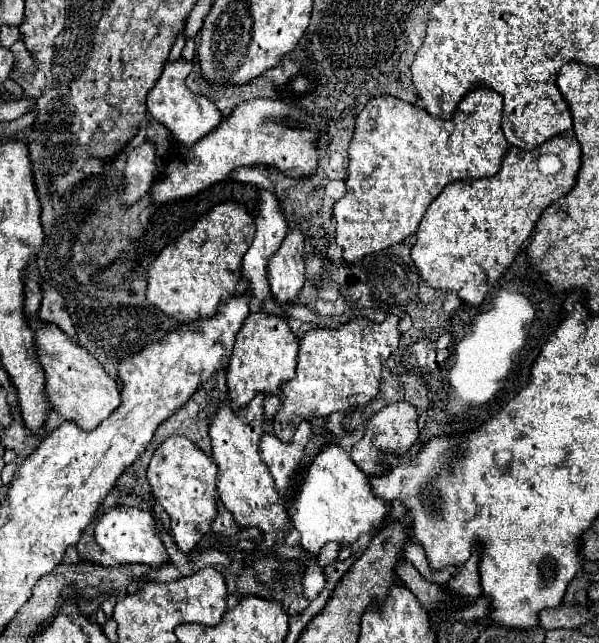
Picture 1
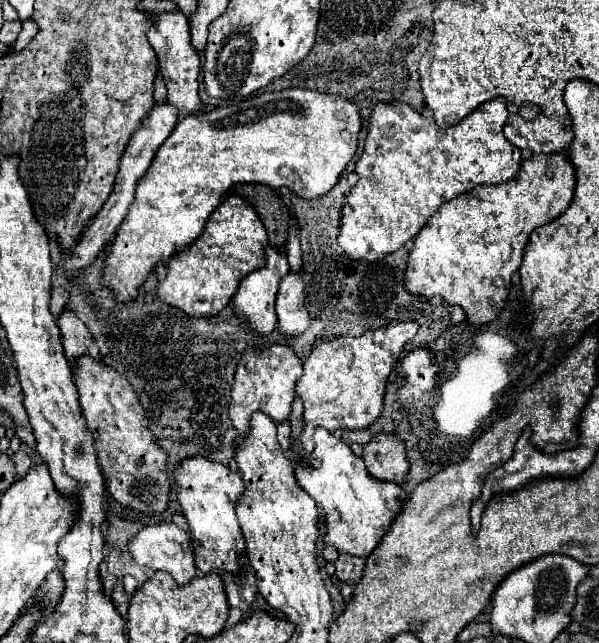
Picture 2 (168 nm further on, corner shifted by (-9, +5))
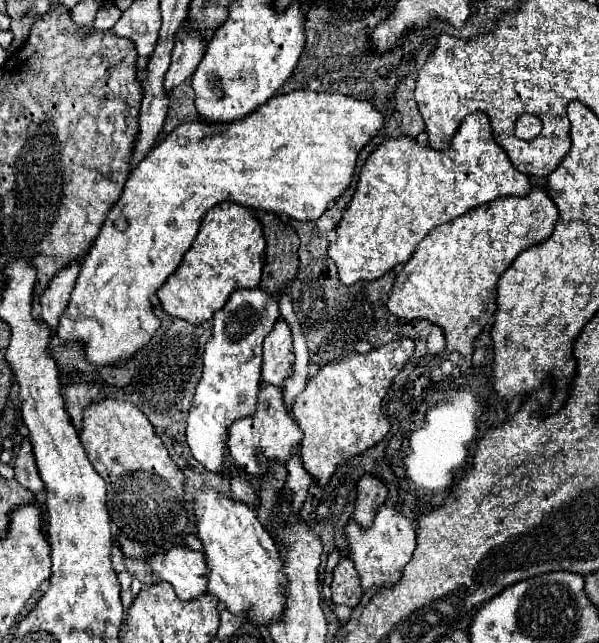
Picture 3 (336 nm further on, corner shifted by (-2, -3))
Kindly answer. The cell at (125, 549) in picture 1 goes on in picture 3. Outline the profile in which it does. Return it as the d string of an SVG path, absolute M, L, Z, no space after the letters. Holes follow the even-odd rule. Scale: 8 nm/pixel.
M170 547L164 555L150 559L154 573L168 581L176 595L184 601L208 593L208 567L204 567L204 553L186 547Z

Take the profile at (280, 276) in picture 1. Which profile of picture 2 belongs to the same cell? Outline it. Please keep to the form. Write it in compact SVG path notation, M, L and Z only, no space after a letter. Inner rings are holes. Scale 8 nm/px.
M289 271L281 279L275 309L281 333L301 335L309 327L309 313L305 311L303 271Z

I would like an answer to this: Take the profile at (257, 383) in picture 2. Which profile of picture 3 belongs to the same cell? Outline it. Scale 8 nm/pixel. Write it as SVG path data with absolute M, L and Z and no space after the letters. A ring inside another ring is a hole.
M262 385L258 393L258 409L252 417L248 419L238 419L232 423L228 431L228 449L234 459L234 463L244 469L252 477L264 477L270 473L270 465L274 461L286 463L290 457L300 453L300 443L304 439L302 431L294 423L294 419L286 413L284 401L282 401L282 391L274 385ZM258 453L264 455L264 463L260 463Z

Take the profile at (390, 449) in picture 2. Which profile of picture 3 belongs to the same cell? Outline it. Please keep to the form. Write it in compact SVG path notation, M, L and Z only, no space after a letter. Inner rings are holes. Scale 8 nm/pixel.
M364 475L358 481L358 497L356 497L356 507L350 515L350 519L354 523L358 523L362 529L368 529L374 521L374 515L378 511L378 507L386 501L386 487L372 475Z

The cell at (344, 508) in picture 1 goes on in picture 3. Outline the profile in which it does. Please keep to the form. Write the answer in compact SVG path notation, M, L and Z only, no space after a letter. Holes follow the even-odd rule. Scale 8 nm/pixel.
M382 505L374 517L374 523L370 529L362 531L356 523L346 525L346 539L350 547L350 559L356 565L356 571L360 573L362 589L370 587L394 587L394 583L400 579L404 565L410 561L414 547L416 547L416 529L410 519L406 519L396 507Z

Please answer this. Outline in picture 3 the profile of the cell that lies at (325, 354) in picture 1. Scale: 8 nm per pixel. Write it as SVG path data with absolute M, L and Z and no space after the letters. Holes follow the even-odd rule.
M412 339L392 341L372 349L366 355L354 353L352 357L320 367L318 375L310 379L306 389L296 397L292 415L298 427L304 431L302 463L322 487L328 485L330 477L342 463L354 455L362 455L388 435L390 421L382 411L382 401L394 377L402 371L412 353Z

